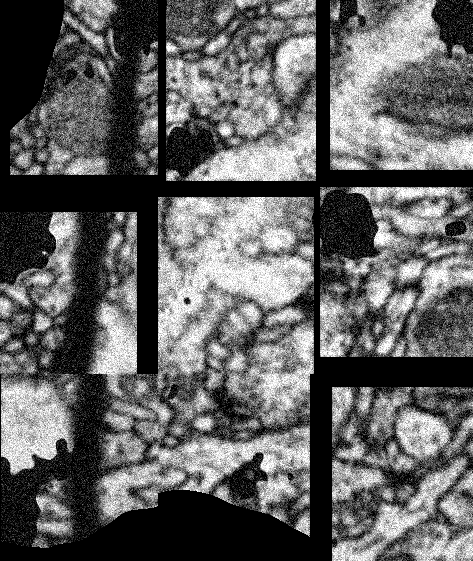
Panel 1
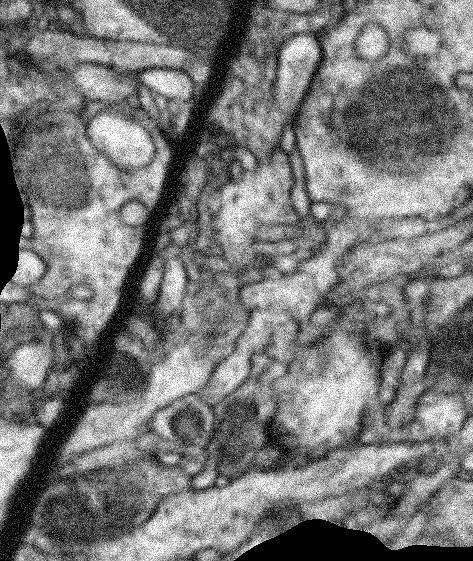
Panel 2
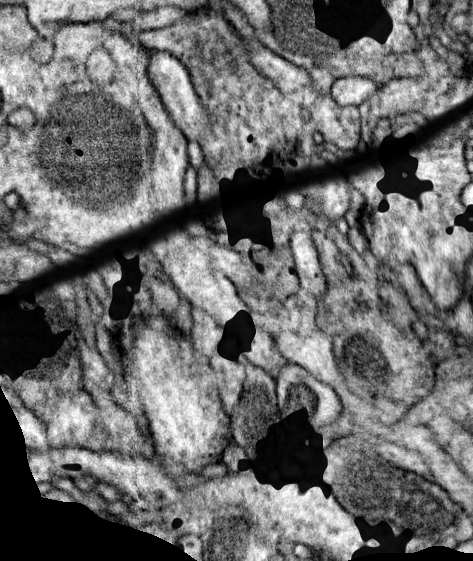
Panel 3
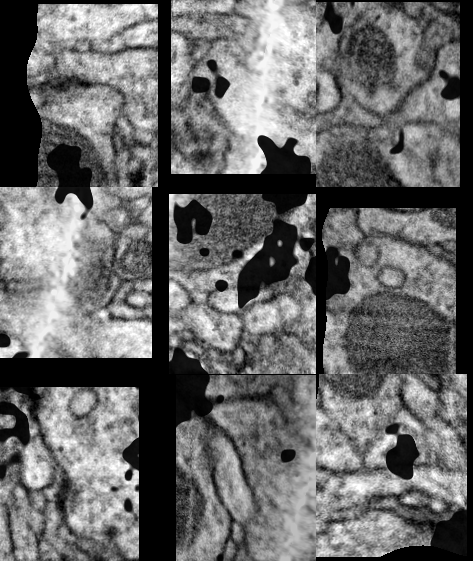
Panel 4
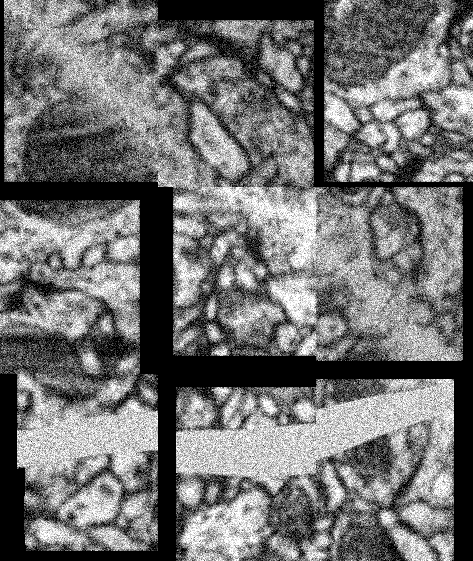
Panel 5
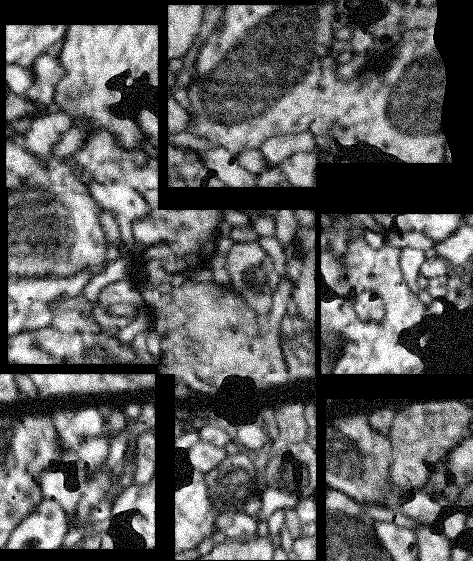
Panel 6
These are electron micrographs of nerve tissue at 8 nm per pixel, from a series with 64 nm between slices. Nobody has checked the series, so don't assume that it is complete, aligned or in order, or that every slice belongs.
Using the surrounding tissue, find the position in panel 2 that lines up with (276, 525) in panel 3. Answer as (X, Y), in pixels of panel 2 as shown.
(224, 528)

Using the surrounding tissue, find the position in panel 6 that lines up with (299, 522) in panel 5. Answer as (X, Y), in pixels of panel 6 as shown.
(240, 496)

